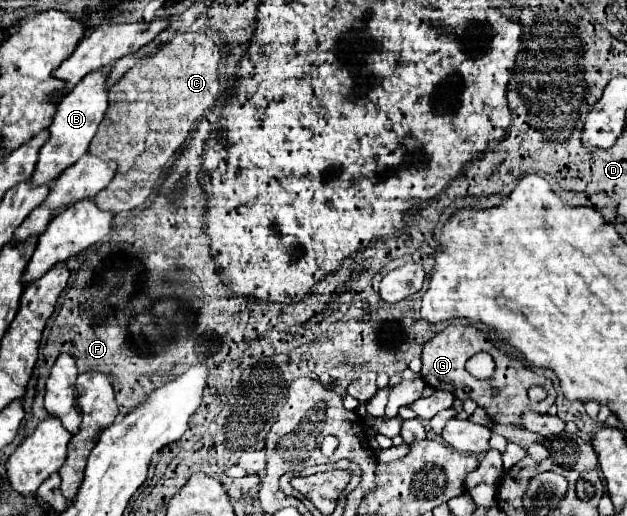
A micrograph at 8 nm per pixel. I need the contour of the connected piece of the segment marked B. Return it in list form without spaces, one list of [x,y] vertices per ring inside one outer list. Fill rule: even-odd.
[[[112,66],[88,74],[80,84],[74,86],[74,90],[70,94],[62,96],[62,100],[60,100],[60,104],[56,108],[56,114],[52,116],[52,126],[48,128],[50,138],[40,150],[40,158],[38,158],[34,176],[32,176],[32,186],[42,186],[46,182],[50,184],[66,168],[76,164],[88,152],[88,144],[94,138],[94,134],[98,130],[98,124],[102,122],[104,112],[108,108],[106,76],[108,76],[110,70],[112,70]]]

